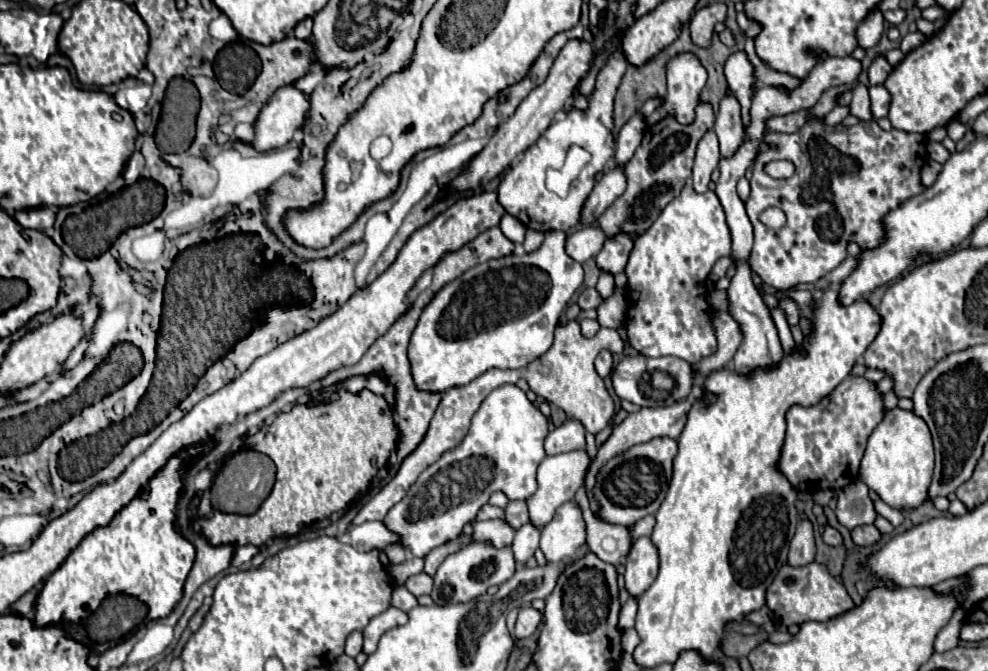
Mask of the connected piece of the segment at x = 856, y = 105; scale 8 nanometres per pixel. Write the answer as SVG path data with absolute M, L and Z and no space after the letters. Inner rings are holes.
M856 83L856 85L854 85L852 103L850 103L850 115L858 117L858 119L862 119L862 121L872 121L868 89L866 89L862 83Z

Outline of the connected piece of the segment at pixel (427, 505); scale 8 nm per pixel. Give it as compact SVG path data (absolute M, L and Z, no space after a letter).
M504 385L494 389L474 413L462 445L456 447L456 451L444 453L442 459L432 463L408 489L406 497L388 511L382 523L400 537L402 547L408 549L414 557L426 557L430 549L440 547L450 539L456 539L462 533L464 525L474 521L476 513L484 503L488 503L494 491L502 491L508 499L526 499L528 495L532 495L532 491L536 491L536 469L546 457L546 435L548 421L540 413L540 409L528 401L524 391L520 391L516 385Z

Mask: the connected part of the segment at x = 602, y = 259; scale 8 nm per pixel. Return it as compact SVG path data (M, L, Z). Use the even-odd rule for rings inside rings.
M616 235L616 239L608 239L604 243L602 251L594 257L596 267L610 275L622 273L626 267L628 255L632 251L632 245L634 243L632 243L632 239L628 239L628 235Z

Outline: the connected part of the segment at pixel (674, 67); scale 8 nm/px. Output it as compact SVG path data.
M684 51L672 57L666 65L668 93L664 97L664 105L648 117L648 123L652 125L664 119L664 115L676 115L680 123L692 123L694 107L700 101L706 77L706 69L694 53Z

